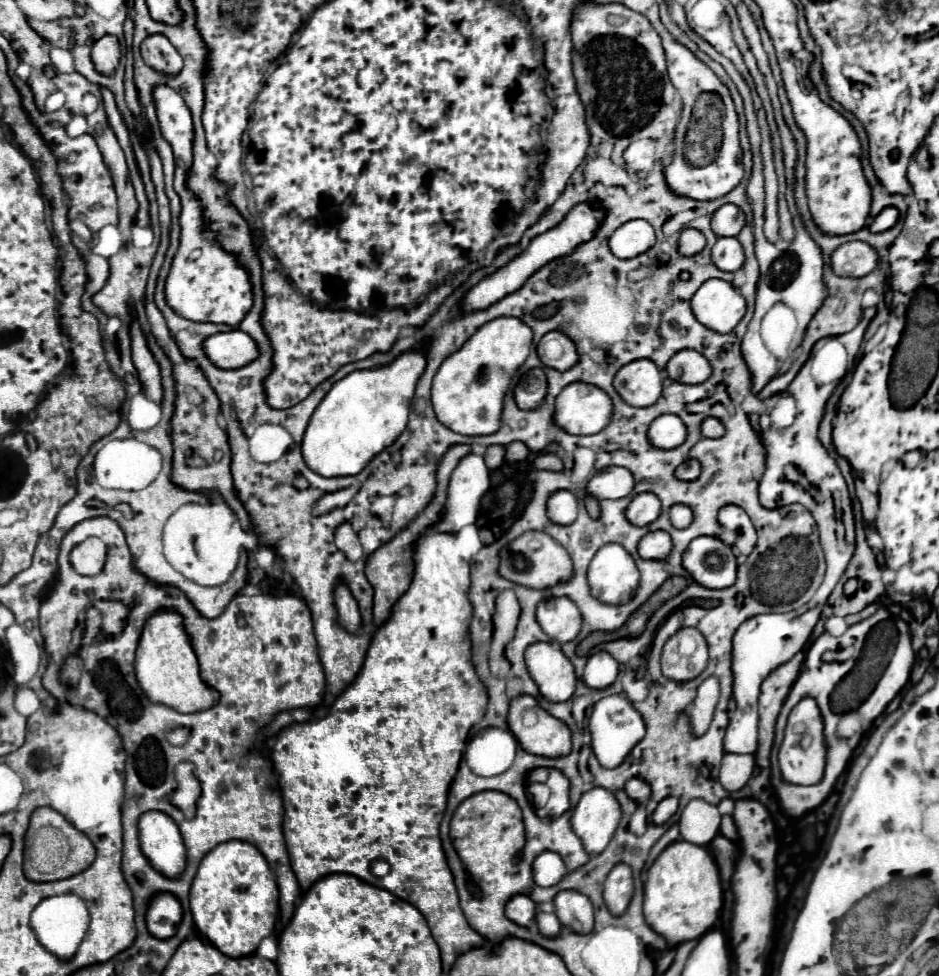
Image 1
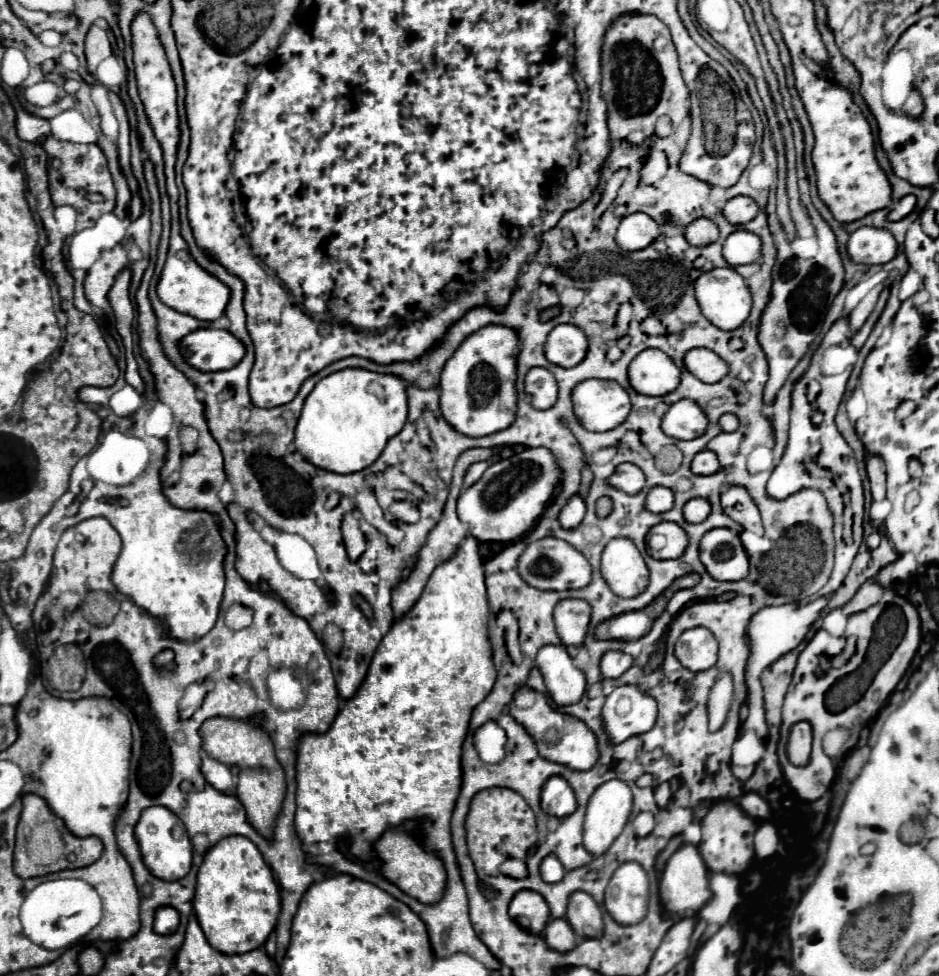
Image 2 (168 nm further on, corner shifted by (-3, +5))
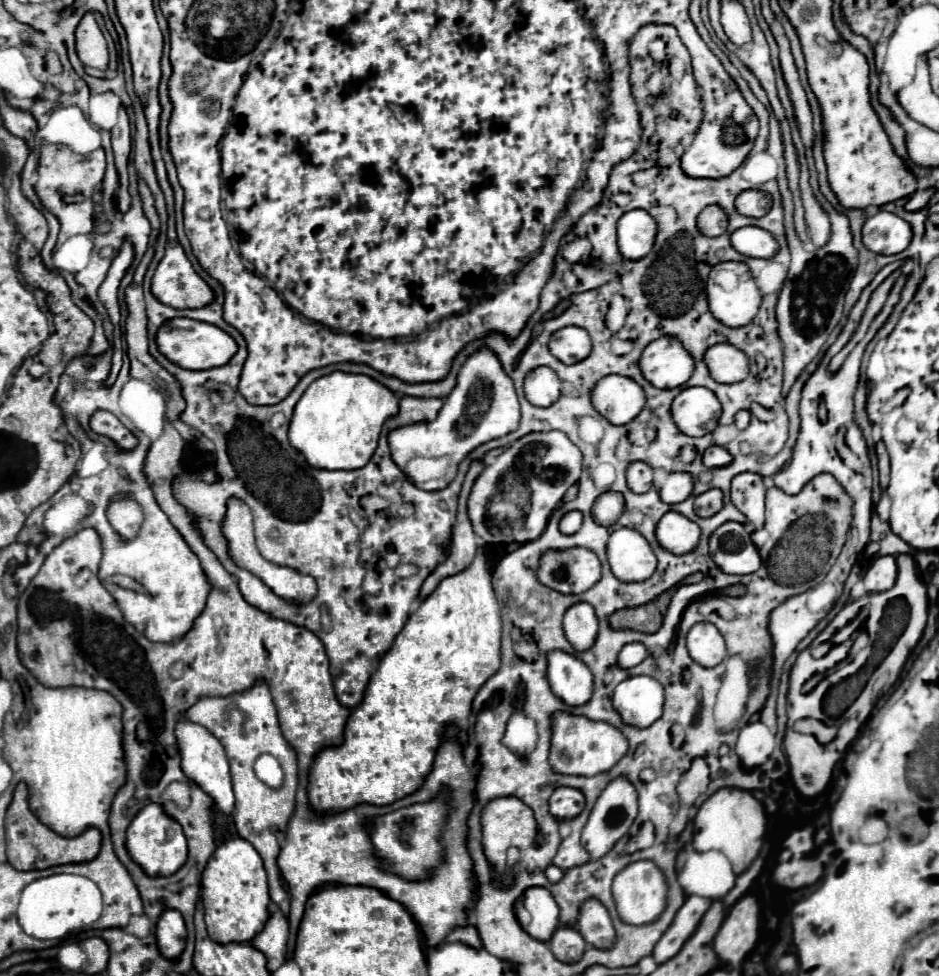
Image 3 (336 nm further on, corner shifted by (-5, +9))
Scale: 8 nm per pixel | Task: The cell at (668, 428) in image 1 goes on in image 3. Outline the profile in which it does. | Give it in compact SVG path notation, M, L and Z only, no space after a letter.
M686 387L672 401L672 419L676 427L690 437L712 433L718 425L720 413L720 401L706 387Z

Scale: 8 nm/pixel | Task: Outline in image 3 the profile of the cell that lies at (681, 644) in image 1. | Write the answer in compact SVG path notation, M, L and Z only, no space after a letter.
M696 623L686 637L686 647L690 657L702 667L716 667L726 657L724 639L712 623Z

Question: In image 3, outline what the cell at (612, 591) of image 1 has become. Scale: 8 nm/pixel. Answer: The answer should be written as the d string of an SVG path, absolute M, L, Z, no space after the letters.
M622 527L608 539L608 563L624 583L638 583L652 577L656 569L656 557L650 551L648 541L634 529Z

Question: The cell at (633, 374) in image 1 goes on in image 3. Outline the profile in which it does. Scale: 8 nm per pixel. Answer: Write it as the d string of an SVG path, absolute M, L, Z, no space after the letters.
M660 337L642 351L640 371L654 387L674 389L690 379L694 359L676 339Z

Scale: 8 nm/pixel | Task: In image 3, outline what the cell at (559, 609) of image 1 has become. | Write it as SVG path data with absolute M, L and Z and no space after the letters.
M574 603L564 613L564 633L570 645L582 653L594 645L598 633L598 619L590 603Z

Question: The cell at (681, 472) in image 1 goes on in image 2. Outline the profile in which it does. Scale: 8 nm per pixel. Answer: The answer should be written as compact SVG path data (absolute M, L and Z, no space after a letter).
M702 451L692 461L692 471L698 475L712 475L718 469L720 469L720 463L718 463L718 457L714 451Z

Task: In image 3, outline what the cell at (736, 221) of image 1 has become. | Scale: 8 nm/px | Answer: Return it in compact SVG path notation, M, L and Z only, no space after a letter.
M742 191L736 197L736 211L746 217L762 217L770 211L772 199L764 191Z

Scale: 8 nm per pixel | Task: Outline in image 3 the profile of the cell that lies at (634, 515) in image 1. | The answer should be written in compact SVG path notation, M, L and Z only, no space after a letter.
M670 473L664 487L658 491L664 503L682 503L692 491L692 477L686 473Z

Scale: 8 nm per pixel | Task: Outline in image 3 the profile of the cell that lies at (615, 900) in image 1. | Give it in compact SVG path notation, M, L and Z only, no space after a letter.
M634 861L626 865L612 881L612 895L616 901L618 915L624 923L630 925L644 925L652 923L666 905L666 881L662 871L652 861Z

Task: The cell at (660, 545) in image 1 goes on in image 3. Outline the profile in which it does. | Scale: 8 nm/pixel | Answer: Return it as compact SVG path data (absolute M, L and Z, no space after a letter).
M668 511L656 525L656 539L666 551L674 555L684 555L698 545L700 527L684 515Z

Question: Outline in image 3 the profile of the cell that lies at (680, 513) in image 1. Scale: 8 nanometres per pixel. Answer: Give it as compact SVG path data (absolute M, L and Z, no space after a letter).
M710 489L702 495L698 495L694 501L694 509L700 517L712 517L714 513L718 513L722 509L722 491Z

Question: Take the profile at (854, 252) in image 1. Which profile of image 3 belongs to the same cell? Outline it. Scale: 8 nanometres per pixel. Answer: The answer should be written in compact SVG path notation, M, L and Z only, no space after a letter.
M880 211L874 217L866 219L862 227L862 243L872 253L882 255L902 253L908 247L910 239L912 239L910 225L888 211Z

